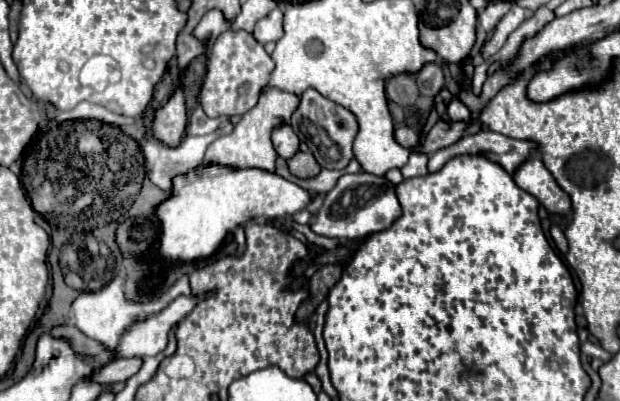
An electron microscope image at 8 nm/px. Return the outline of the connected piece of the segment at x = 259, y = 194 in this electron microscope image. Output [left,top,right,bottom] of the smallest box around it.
[156,166,312,260]

